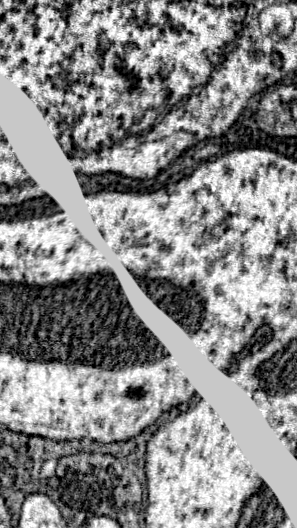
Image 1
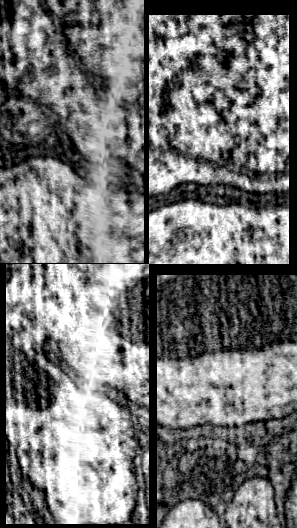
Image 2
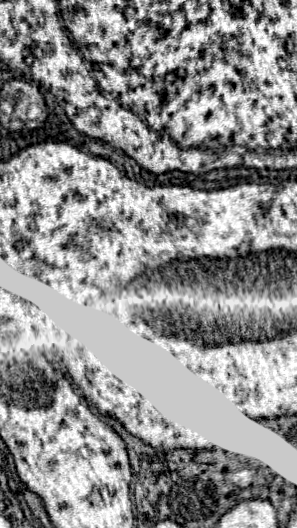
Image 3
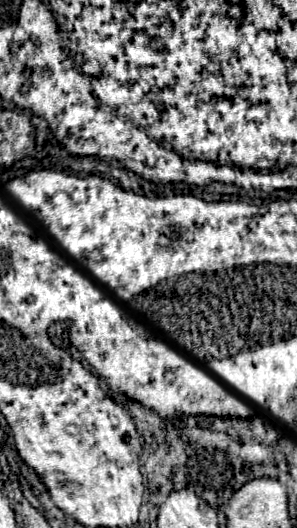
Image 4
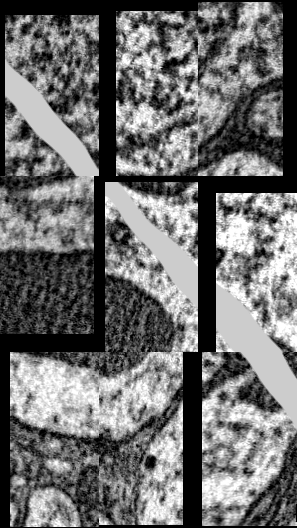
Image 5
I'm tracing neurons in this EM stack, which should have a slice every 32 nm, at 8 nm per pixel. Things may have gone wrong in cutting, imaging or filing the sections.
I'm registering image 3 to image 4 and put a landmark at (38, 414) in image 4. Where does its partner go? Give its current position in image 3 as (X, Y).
(34, 436)

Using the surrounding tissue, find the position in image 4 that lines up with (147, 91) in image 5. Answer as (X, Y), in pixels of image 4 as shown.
(169, 98)

